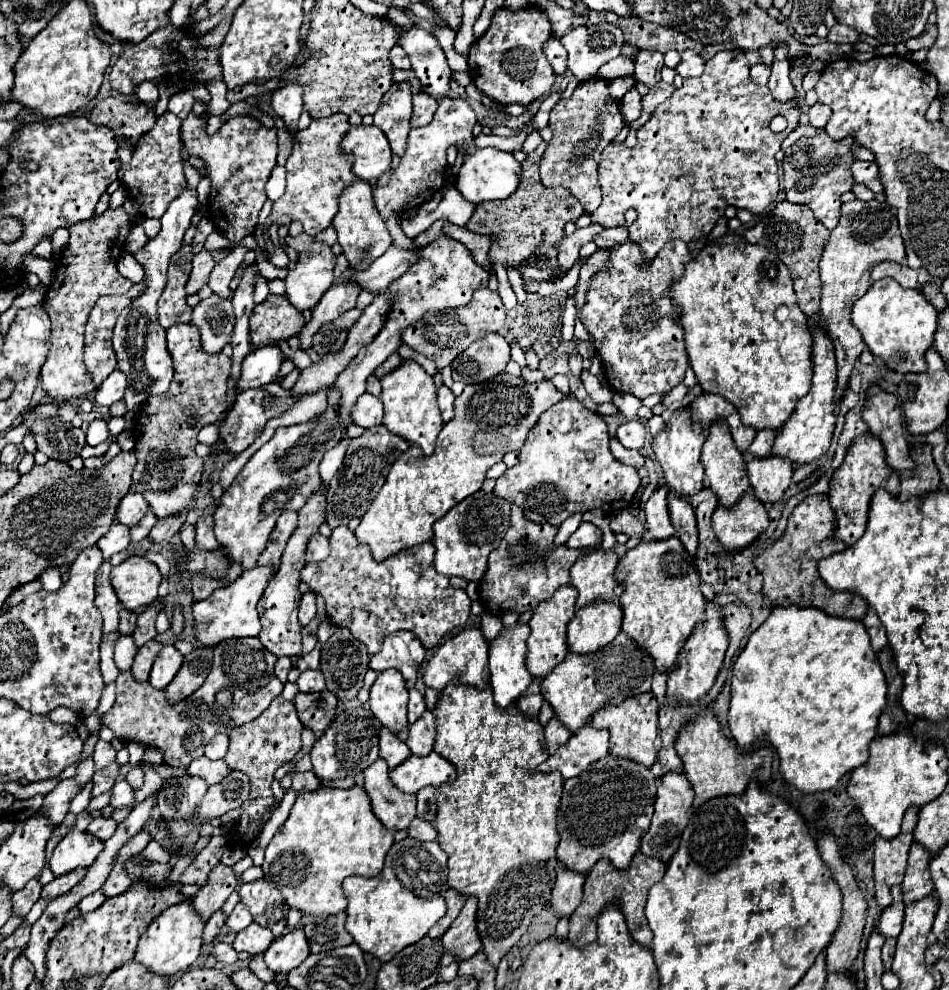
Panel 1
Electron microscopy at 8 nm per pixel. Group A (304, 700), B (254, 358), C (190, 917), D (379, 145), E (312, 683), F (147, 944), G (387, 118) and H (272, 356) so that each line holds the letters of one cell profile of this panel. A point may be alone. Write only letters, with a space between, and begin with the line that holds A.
A
B H
C F
D
E
G

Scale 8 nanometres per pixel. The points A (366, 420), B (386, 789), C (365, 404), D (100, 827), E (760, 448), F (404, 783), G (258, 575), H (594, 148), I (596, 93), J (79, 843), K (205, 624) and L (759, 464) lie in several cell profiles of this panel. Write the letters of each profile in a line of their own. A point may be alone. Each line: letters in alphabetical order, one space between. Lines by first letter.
A C
B
D
E
F
G K
H I
J
L

